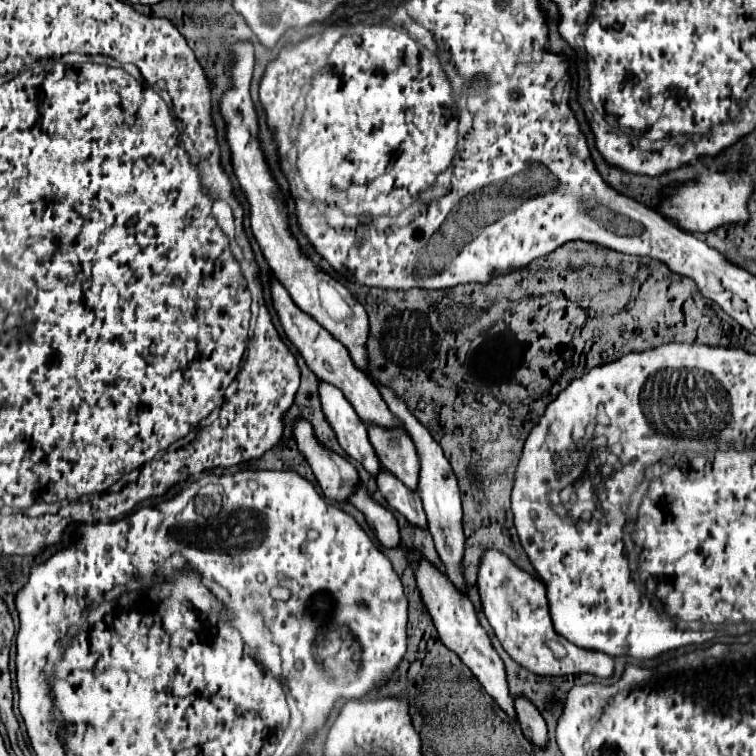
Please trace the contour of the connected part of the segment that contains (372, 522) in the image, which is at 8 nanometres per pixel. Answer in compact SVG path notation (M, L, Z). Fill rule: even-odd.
M363 483L357 485L357 493L353 495L351 501L357 509L361 509L365 513L371 531L377 535L377 539L383 547L399 547L401 535L399 535L399 527L397 527L393 513L389 509L381 507L379 503L375 503L367 495L367 489Z

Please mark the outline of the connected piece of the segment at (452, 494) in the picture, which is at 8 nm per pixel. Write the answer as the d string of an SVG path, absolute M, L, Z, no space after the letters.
M379 387L379 391L385 397L393 415L397 413L397 417L401 417L401 421L405 421L405 429L413 437L413 443L415 443L419 459L421 459L419 497L423 501L425 513L427 513L429 533L433 535L435 549L437 549L437 553L439 553L439 557L445 565L445 575L449 575L449 581L455 585L457 591L467 595L467 581L465 581L463 569L461 569L463 549L465 549L465 535L463 535L463 511L461 511L461 495L459 495L459 487L457 487L457 477L455 477L449 461L445 459L443 449L437 445L437 441L433 441L433 437L429 437L429 431L413 417L413 413L407 409L407 405L401 399L397 399L391 389L381 389Z

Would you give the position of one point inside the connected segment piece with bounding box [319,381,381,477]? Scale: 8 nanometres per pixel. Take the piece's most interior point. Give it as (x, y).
(351, 431)

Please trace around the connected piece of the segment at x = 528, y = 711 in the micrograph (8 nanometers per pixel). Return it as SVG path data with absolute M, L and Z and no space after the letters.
M517 697L515 699L515 709L517 709L517 717L519 717L519 725L523 735L537 747L547 745L547 725L543 721L543 717L539 715L539 711L535 709L535 705L531 705L525 697Z

